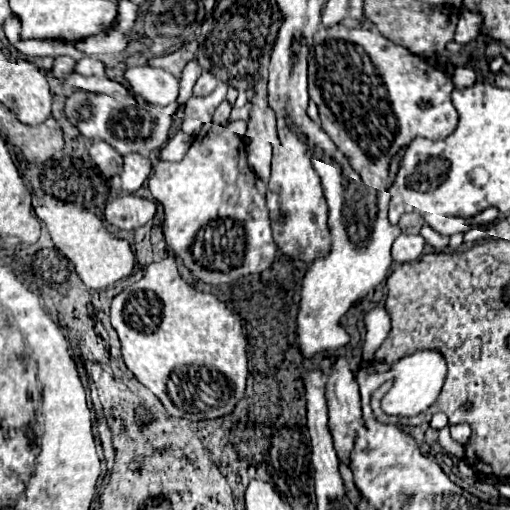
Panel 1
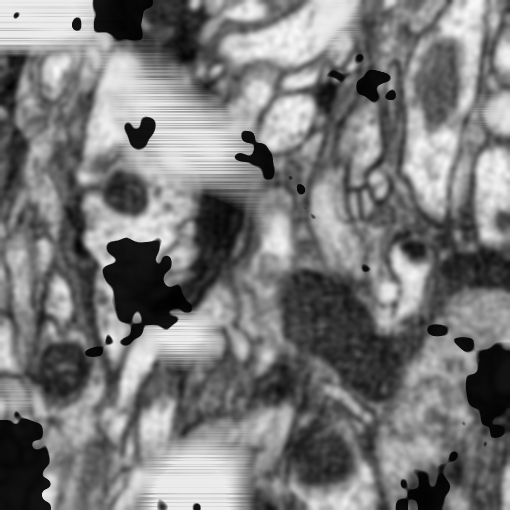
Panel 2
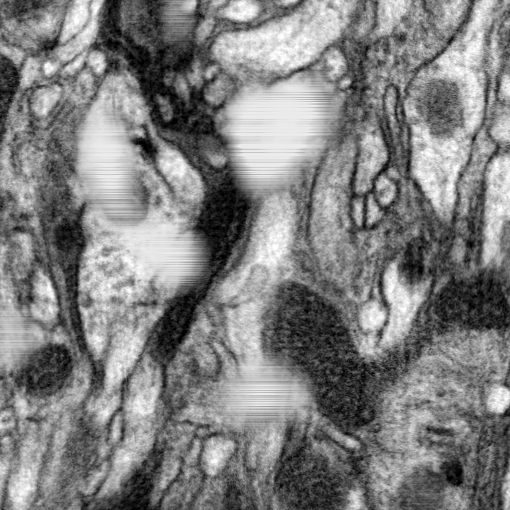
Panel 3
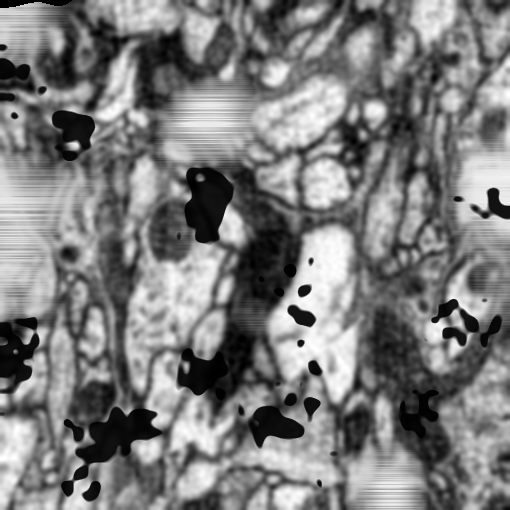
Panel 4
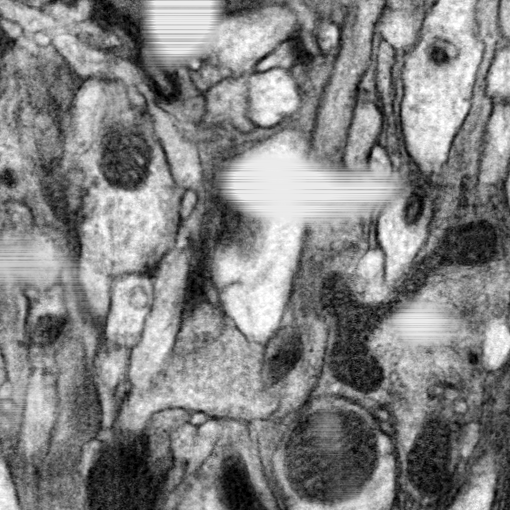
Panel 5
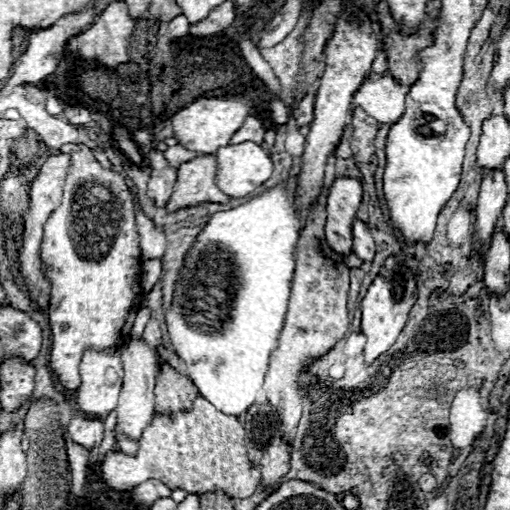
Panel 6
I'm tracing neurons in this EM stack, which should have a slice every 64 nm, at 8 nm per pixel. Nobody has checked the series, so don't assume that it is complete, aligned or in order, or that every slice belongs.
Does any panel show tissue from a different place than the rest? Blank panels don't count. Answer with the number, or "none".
1

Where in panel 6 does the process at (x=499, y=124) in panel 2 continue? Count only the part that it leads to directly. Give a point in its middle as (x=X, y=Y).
(x=497, y=143)

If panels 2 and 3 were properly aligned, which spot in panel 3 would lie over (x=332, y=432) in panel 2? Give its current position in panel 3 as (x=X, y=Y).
(x=316, y=461)

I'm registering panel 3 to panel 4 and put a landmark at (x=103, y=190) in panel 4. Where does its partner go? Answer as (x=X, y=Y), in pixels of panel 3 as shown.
(x=44, y=134)

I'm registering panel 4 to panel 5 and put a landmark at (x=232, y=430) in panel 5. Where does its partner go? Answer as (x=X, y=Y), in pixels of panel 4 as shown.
(x=308, y=494)

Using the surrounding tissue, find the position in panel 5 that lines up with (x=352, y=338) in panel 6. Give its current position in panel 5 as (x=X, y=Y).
(x=369, y=251)

